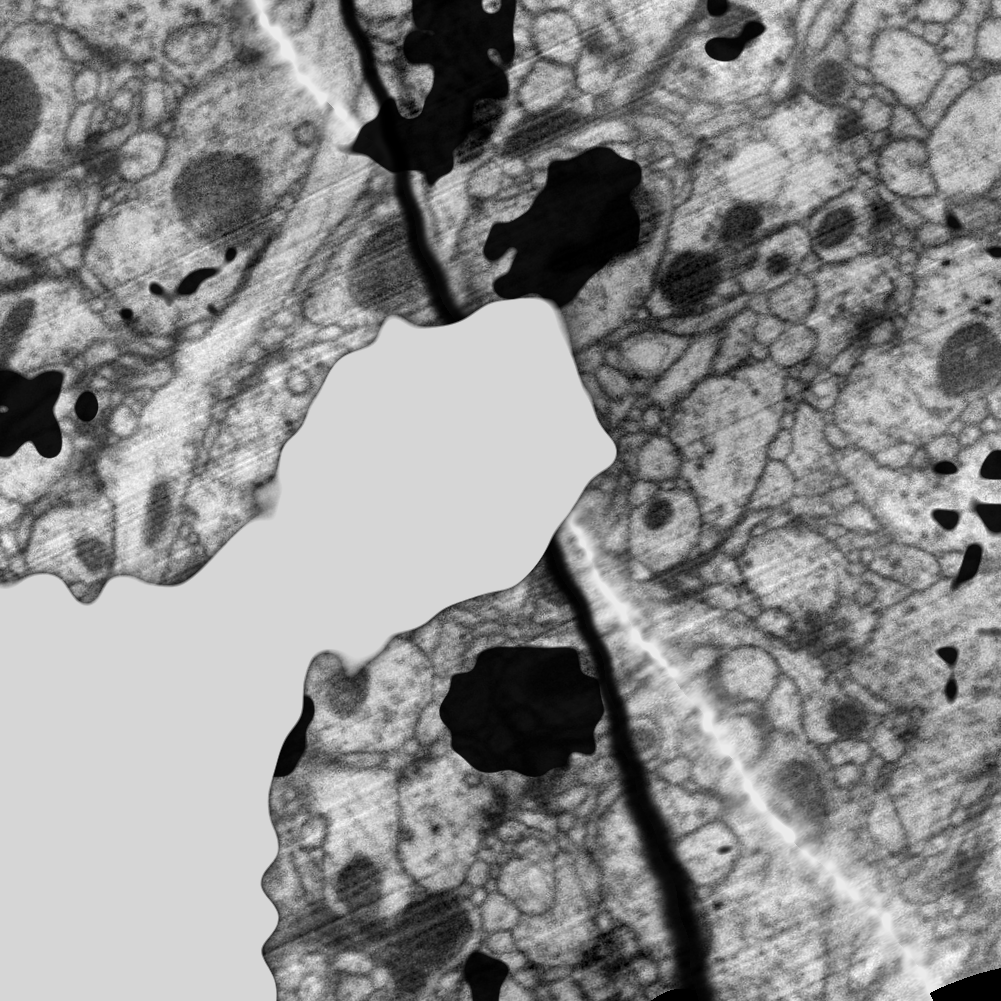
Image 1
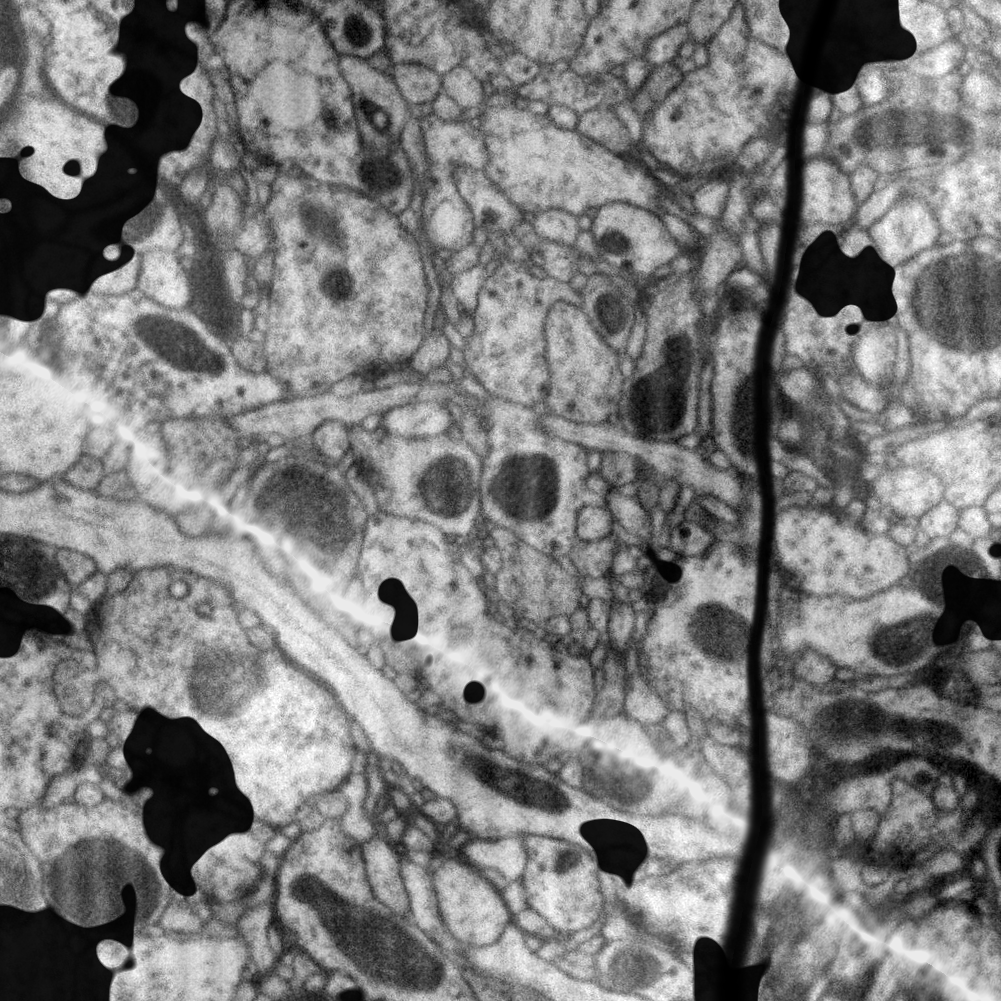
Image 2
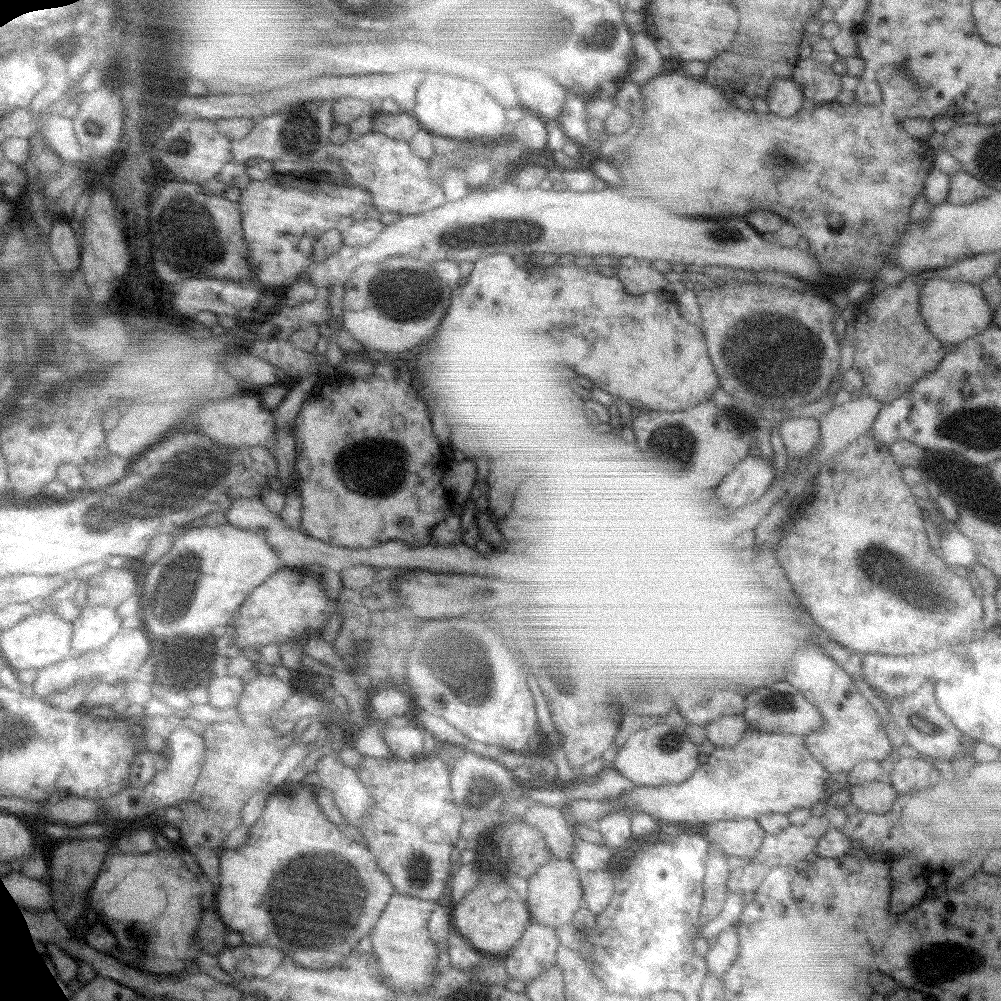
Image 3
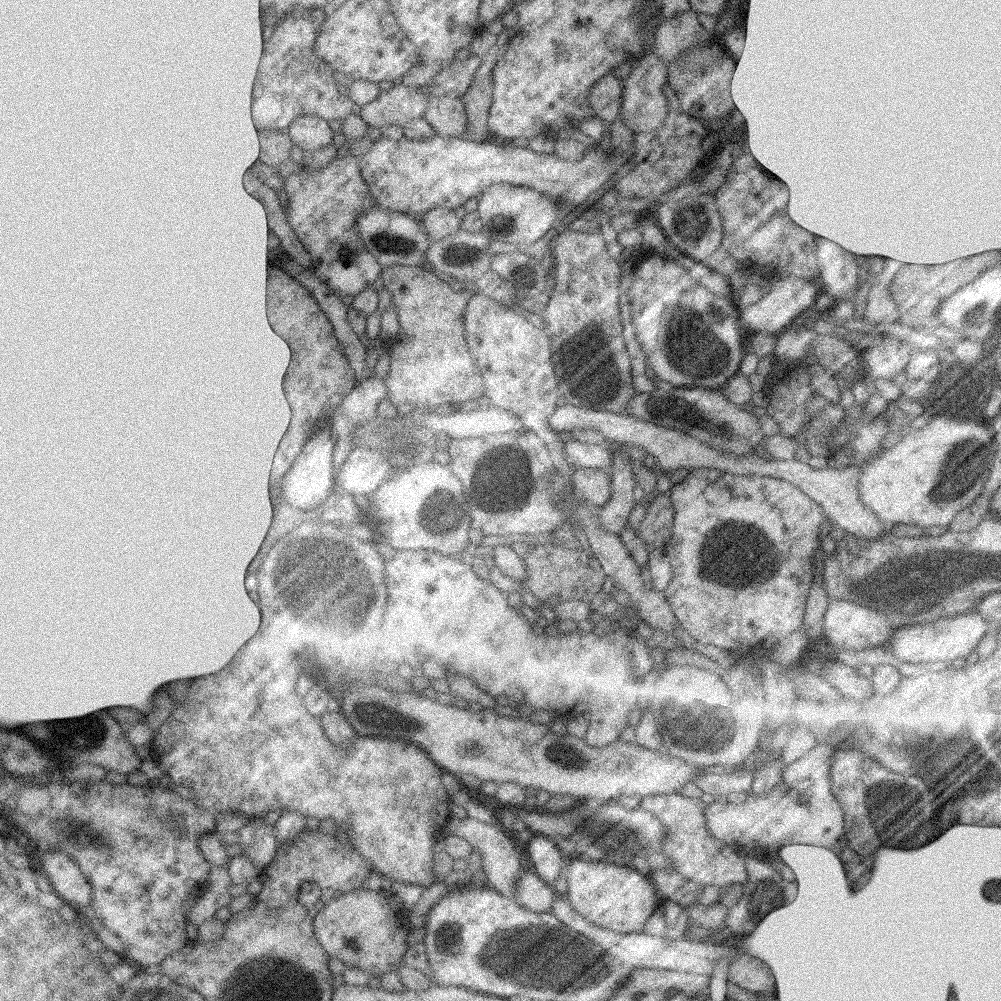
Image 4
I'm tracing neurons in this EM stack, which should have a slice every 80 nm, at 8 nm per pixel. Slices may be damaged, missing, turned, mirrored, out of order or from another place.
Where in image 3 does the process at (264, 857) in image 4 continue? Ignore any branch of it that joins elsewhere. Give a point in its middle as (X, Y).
(818, 83)

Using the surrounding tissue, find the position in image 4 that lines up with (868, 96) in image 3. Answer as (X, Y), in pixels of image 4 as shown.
(204, 822)

